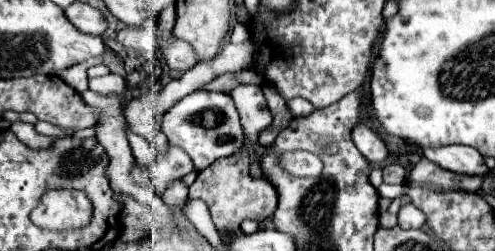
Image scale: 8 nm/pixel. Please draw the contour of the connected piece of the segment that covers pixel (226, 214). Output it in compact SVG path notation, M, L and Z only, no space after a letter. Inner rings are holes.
M243 145L234 157L222 157L214 161L214 165L208 165L198 173L198 179L190 187L190 197L192 199L204 199L208 203L208 209L212 213L212 219L218 229L224 231L238 231L240 223L244 219L254 219L262 221L270 217L278 205L278 195L276 189L264 179L252 179L248 173L249 161L248 149Z

